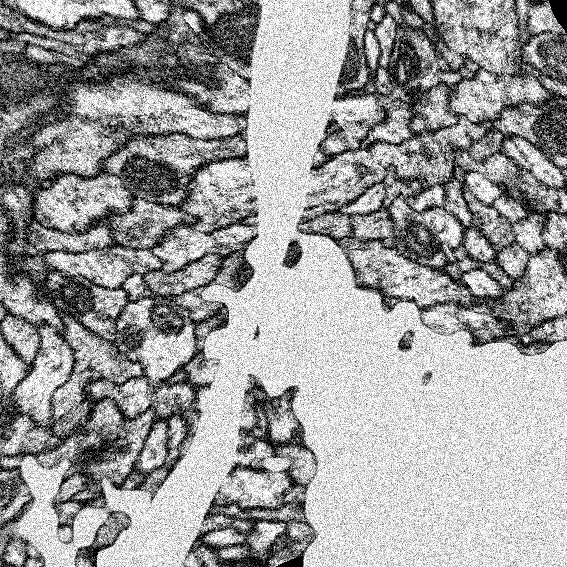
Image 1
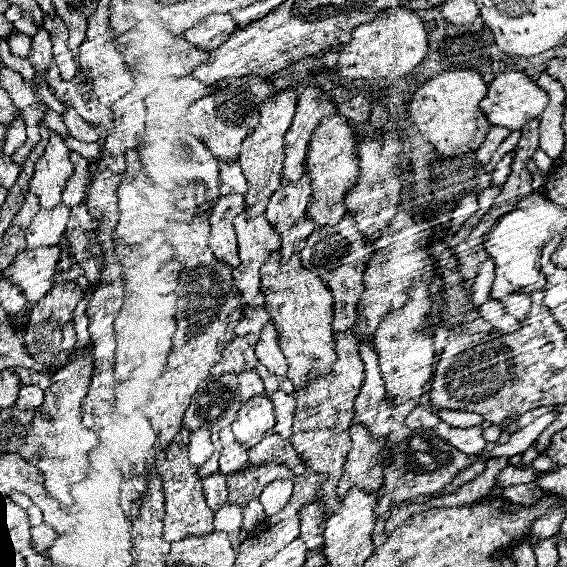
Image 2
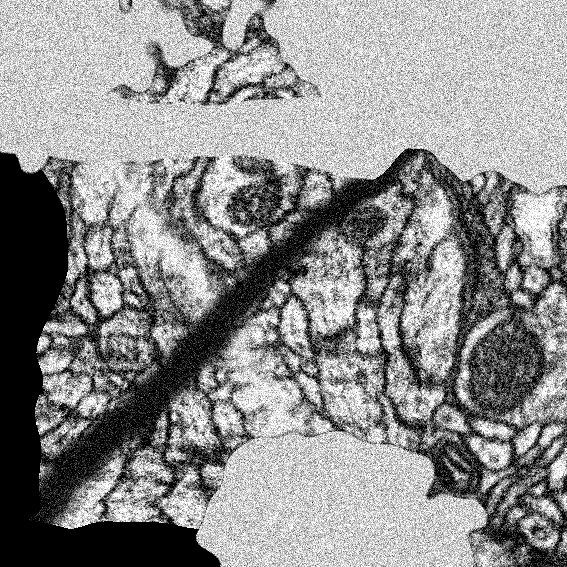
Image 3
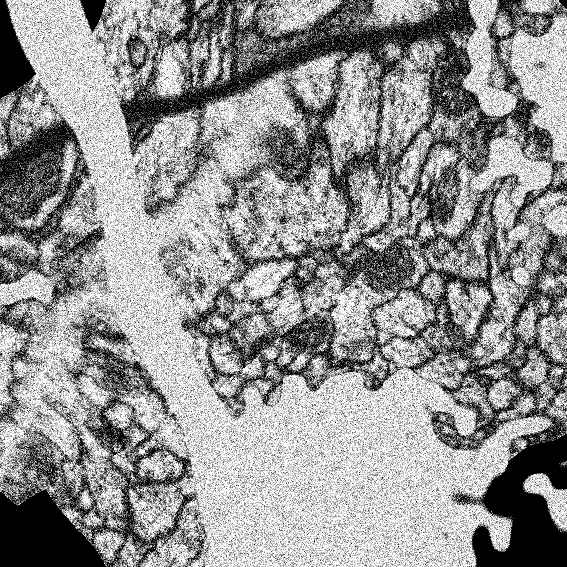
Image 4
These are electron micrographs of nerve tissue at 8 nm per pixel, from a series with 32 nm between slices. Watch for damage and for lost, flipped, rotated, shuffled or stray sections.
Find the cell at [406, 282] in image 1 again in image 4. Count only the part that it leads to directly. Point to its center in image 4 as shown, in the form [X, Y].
[373, 273]

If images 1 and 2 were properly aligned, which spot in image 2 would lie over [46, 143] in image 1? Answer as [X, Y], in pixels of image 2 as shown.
[383, 176]

